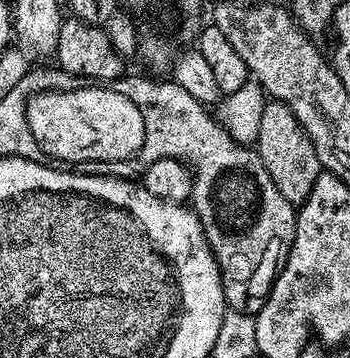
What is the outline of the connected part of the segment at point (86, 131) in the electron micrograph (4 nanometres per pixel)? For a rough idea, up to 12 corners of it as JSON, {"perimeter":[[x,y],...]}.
{"perimeter":[[116,88],[45,90],[26,126],[47,159],[118,162],[144,138]]}

